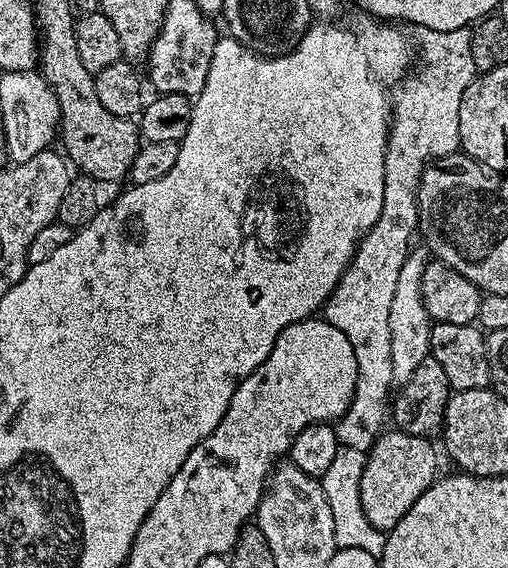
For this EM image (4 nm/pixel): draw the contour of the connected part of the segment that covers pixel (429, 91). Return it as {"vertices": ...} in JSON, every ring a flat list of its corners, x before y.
{"vertices":[[458,28,457,30,445,30,438,32,437,30,422,29,419,35,419,48,417,44,417,66,419,69,415,73,412,71,410,75,402,81,403,85,399,88,399,93,394,93,393,103,391,105,391,130,387,133,387,153,385,154,385,202,381,202,381,218,377,218,377,222,370,228,362,240,359,241,359,246,355,250,355,257,349,262,349,266,341,278,337,282,337,286,333,290,333,294,323,305,321,312,326,320,333,326,337,326,337,330,341,330,345,334,345,338,349,338,349,343,353,346,353,354,357,354,357,382,355,383,355,399,343,411,337,423,334,425,335,433,342,446,353,446,353,450,361,450,368,453,374,442,384,431,385,424,383,419,388,419,389,416,389,396,387,394,393,385,393,377,391,375,391,331,389,330,389,306,393,302,393,289,397,286,397,274,401,274,401,266,405,262,409,245,412,243,411,235,416,235,419,226,419,203,417,202,417,194,419,193,419,179,421,174,427,168,427,165,438,160,440,156,449,156,452,152,460,151,459,147,459,127,461,126,461,94,465,94,465,90,469,86,469,82,473,82,477,75,477,69,473,62,473,46,471,45,471,28]]}

